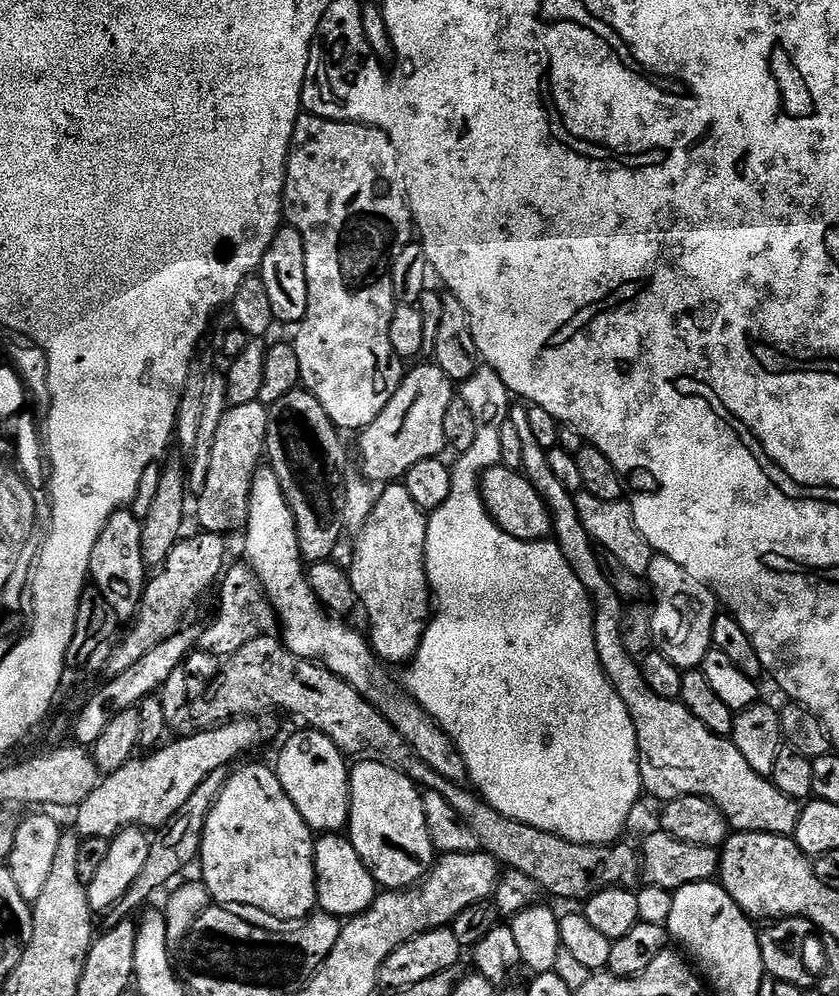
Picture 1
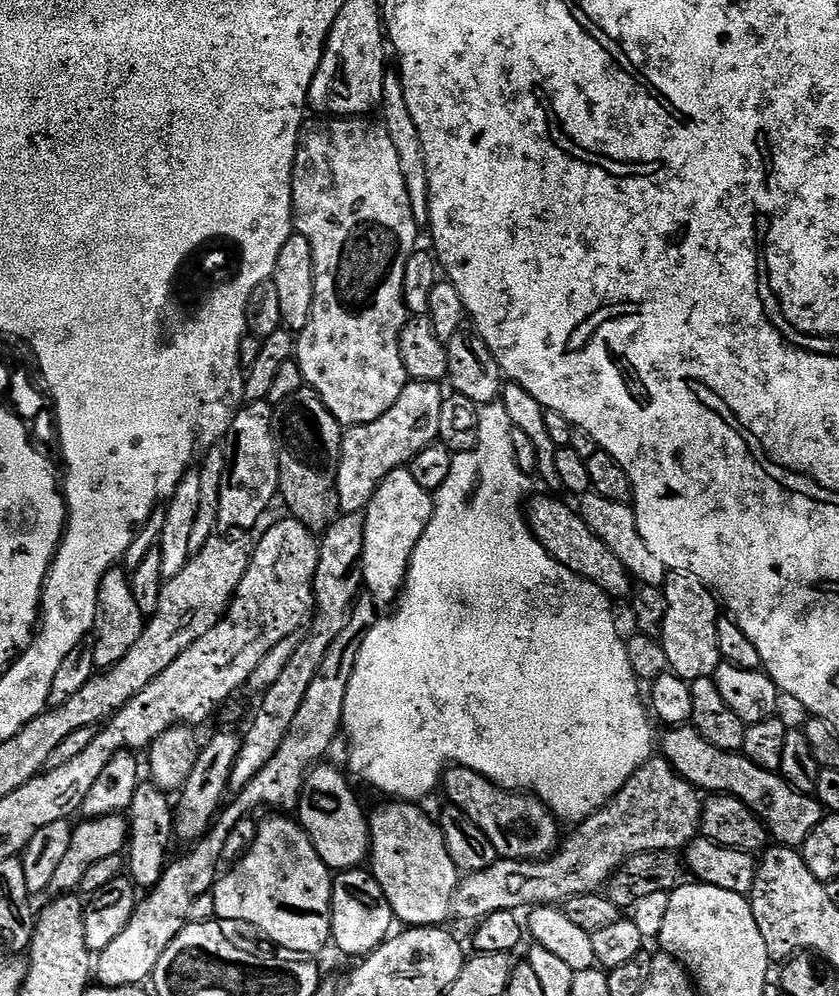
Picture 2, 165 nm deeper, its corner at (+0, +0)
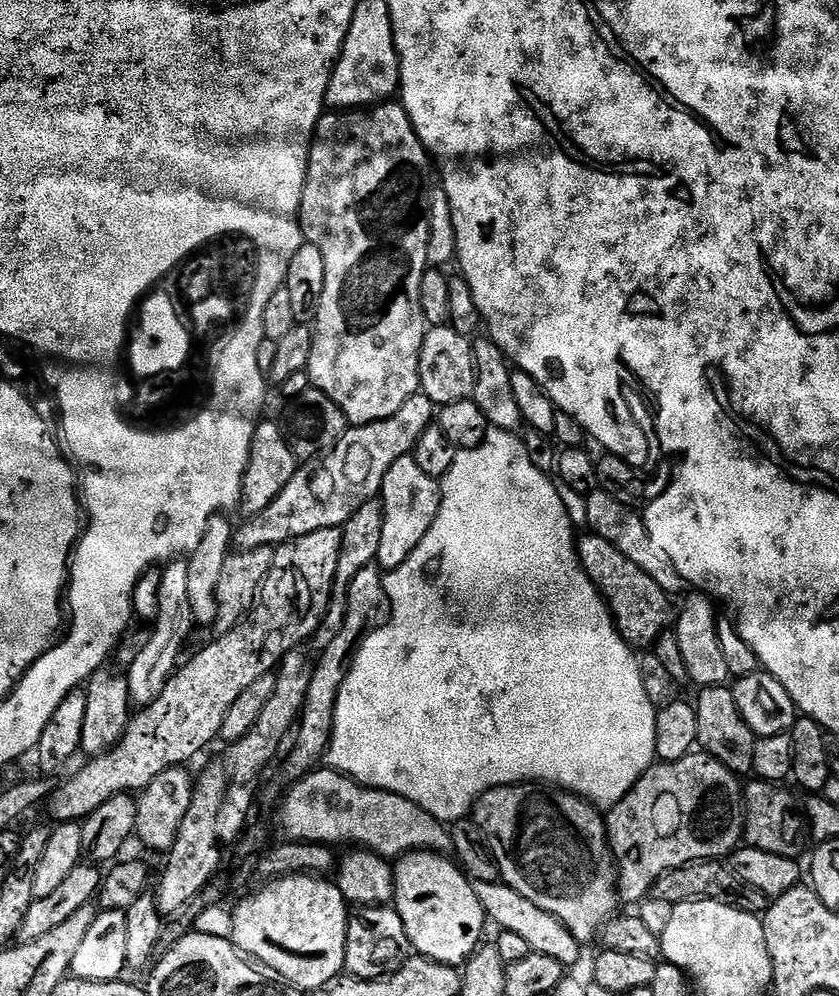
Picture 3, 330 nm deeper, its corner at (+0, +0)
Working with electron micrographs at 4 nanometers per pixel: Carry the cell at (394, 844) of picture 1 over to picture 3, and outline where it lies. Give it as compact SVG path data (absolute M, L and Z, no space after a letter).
M423 850L399 857L392 873L396 883L394 907L406 926L409 945L419 955L439 964L463 966L485 939L486 917L473 881L448 859L439 852Z

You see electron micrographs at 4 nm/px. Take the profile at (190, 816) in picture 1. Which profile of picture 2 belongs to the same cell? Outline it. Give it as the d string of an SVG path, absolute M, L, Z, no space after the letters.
M346 512L337 516L327 532L323 533L320 546L320 561L316 571L316 590L318 593L316 607L318 611L315 613L310 627L303 633L303 636L305 635L304 641L289 654L288 661L281 666L280 673L276 676L276 681L265 690L264 697L261 698L260 705L256 708L256 717L249 722L248 729L242 732L238 758L234 762L234 770L228 783L228 787L233 793L240 792L245 788L254 778L254 774L258 774L258 770L262 770L262 766L266 766L266 762L270 762L270 758L274 758L274 754L278 754L278 746L282 746L282 738L286 738L286 733L289 732L290 726L298 714L298 709L302 706L302 698L306 698L306 690L310 690L310 682L314 682L314 674L318 674L318 669L321 668L327 652L330 651L330 645L334 642L334 638L338 638L338 634L342 634L342 626L346 626L348 621L349 602L357 599L358 593L362 588L361 581L358 579L358 569L360 568L360 559L364 549L365 534L364 512Z

